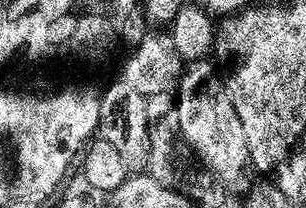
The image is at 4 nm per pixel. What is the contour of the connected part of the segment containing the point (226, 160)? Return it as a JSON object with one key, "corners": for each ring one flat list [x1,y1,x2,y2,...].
{"corners":[[207,59,193,61,184,68,177,90,179,102,174,108,179,116,179,132,191,146,196,158,201,159,202,164,224,186,232,187,242,183,251,165,249,143,245,143,245,130,241,128,241,119,237,119,237,111,227,94,224,78,211,63]]}

